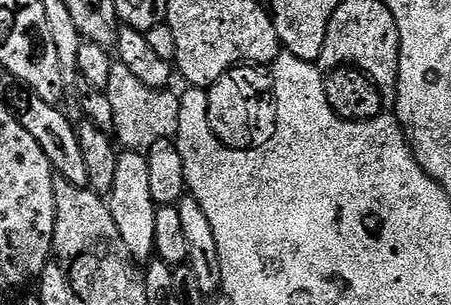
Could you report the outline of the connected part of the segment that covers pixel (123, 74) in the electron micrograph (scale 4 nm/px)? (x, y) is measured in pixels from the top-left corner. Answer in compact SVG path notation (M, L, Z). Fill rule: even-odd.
M120 62L112 66L112 75L108 77L105 88L108 102L112 102L114 119L113 135L123 149L132 152L148 150L156 142L177 137L180 122L180 102L175 93L160 88L149 88Z

